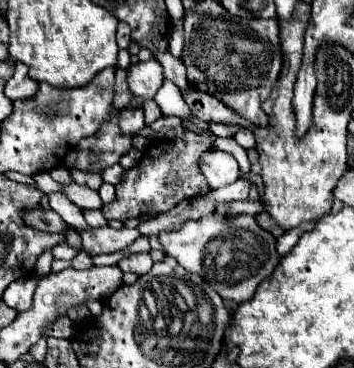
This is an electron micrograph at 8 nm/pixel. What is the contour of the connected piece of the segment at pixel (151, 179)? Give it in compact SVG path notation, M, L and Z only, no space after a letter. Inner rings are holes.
M185 132L181 138L161 138L147 146L139 164L123 176L123 182L115 186L117 196L103 206L103 216L109 222L125 222L127 218L139 218L149 212L171 210L175 204L199 194L209 194L211 188L199 170L199 158L213 148L213 140L195 132Z

